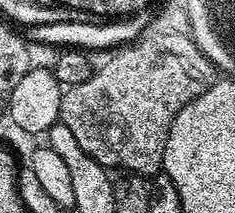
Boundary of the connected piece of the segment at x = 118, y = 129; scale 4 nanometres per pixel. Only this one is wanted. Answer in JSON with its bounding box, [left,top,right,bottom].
[59,35,218,177]

